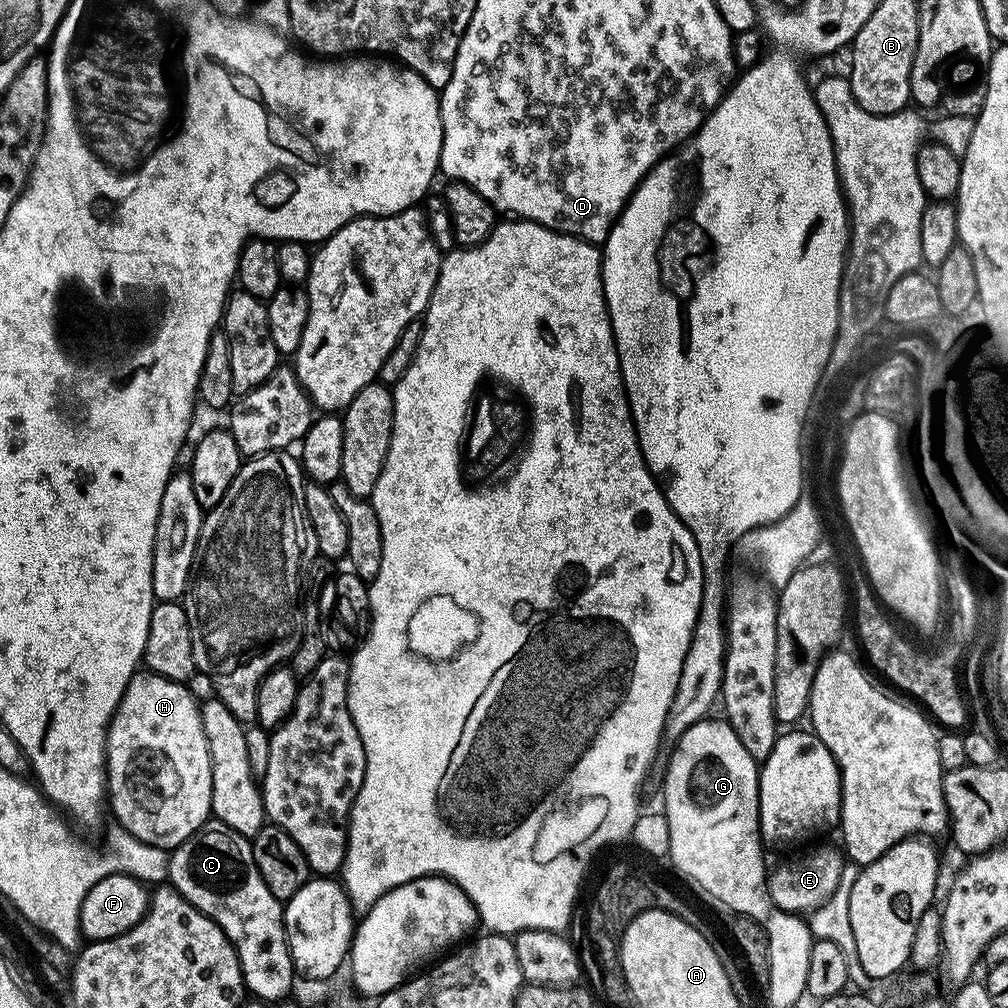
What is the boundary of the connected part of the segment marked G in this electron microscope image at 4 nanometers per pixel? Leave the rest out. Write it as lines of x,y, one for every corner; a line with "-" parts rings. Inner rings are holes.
727,719
699,720
682,738
675,741
668,769
664,772
664,808
662,814
670,828
668,856
684,876
689,876
708,896
725,904
728,912
765,918
774,912
768,893
768,872
764,868
765,845
760,835
760,774
758,762
746,754
746,746
738,742
738,734

